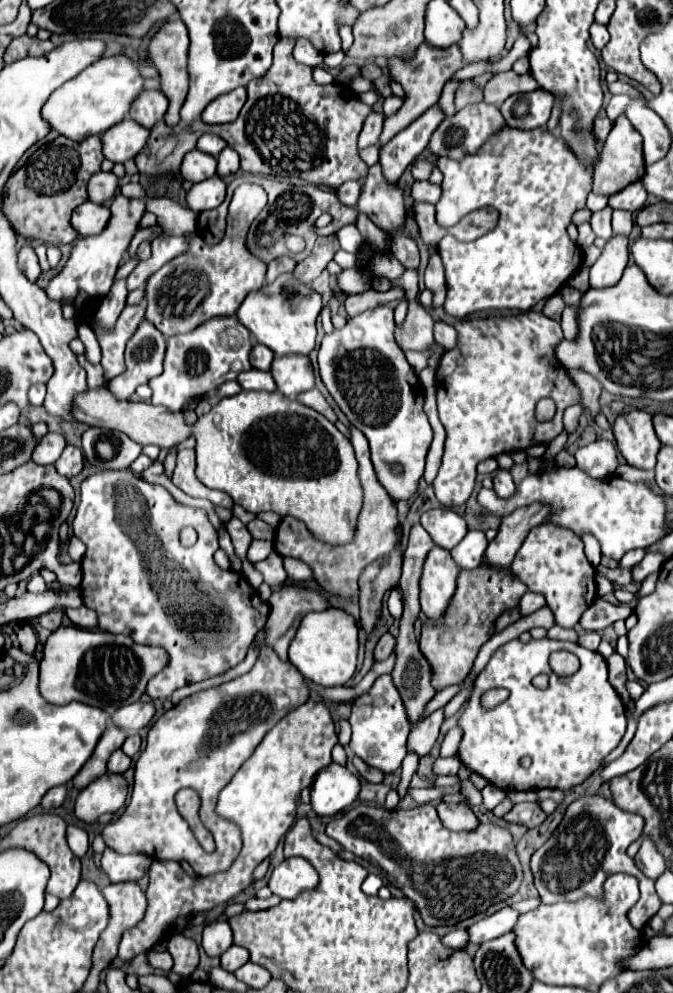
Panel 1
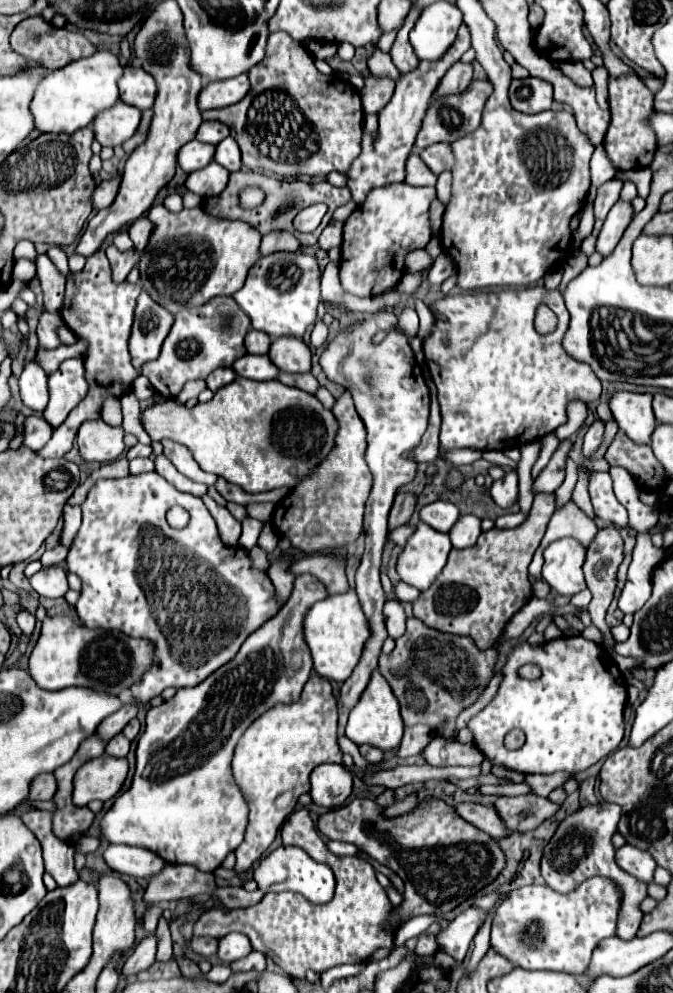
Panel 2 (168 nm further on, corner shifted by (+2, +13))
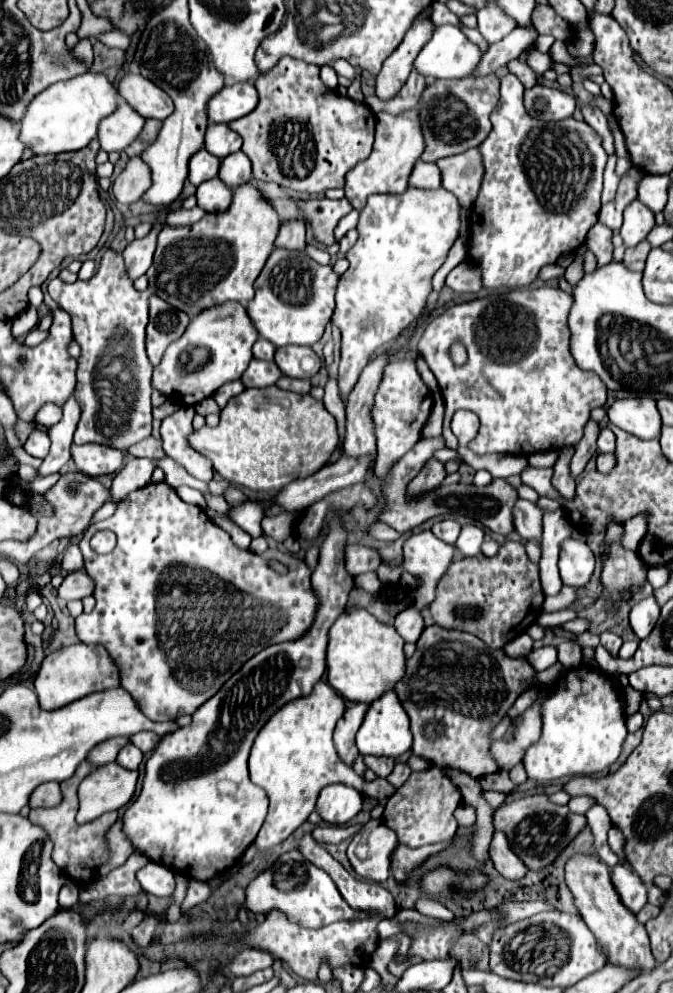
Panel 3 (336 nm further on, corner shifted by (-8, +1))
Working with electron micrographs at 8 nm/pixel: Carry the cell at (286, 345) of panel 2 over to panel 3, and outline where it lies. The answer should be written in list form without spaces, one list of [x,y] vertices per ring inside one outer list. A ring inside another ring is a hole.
[[[279,347],[275,351],[275,363],[287,377],[311,379],[321,369],[321,359],[311,347]]]

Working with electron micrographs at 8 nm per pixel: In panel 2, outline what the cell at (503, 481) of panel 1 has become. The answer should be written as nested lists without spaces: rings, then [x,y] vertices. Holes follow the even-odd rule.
[[[509,469],[503,479],[493,481],[491,497],[503,509],[511,507],[517,501],[517,473],[513,469]]]

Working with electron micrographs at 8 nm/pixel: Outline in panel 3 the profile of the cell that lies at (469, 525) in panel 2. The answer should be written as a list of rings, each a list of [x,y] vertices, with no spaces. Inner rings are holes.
[[[463,525],[461,527],[461,535],[455,543],[455,547],[467,555],[467,557],[473,557],[481,551],[481,543],[483,543],[483,529],[475,527],[475,525]]]

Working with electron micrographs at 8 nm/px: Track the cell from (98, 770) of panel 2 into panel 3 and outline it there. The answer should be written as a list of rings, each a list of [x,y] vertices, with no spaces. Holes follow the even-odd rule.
[[[107,763],[91,771],[79,785],[77,821],[87,823],[107,811],[127,805],[135,793],[137,771],[127,771],[119,763]]]

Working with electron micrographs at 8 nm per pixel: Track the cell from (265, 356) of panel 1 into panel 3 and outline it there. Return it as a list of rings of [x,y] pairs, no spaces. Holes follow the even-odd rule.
[[[257,339],[257,343],[253,345],[253,357],[255,357],[255,359],[271,361],[273,355],[275,355],[275,345],[269,343],[267,339]]]

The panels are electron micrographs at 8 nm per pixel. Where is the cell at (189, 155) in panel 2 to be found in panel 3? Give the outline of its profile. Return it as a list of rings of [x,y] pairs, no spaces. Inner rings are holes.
[[[207,149],[197,151],[189,161],[189,181],[197,187],[203,181],[217,177],[219,165],[221,165],[221,161],[215,155],[211,155]]]

